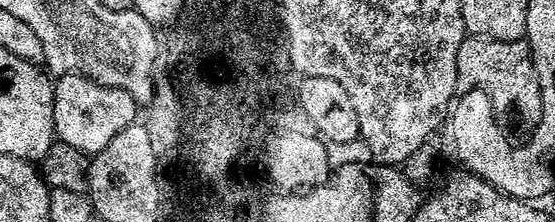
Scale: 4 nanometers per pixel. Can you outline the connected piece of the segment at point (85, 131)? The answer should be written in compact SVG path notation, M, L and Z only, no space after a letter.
M66 73L61 78L54 83L54 133L61 142L87 153L97 153L135 122L134 114L140 107L124 89L100 85L77 73Z

